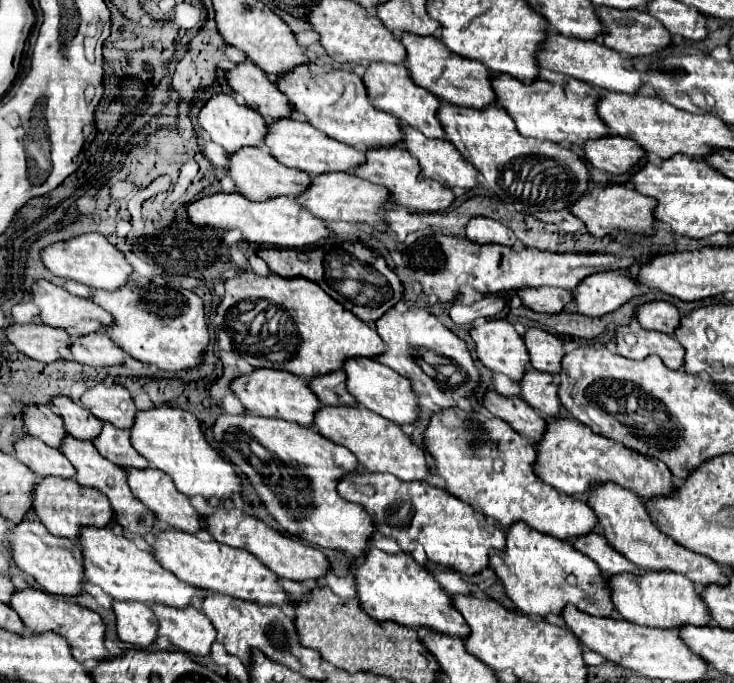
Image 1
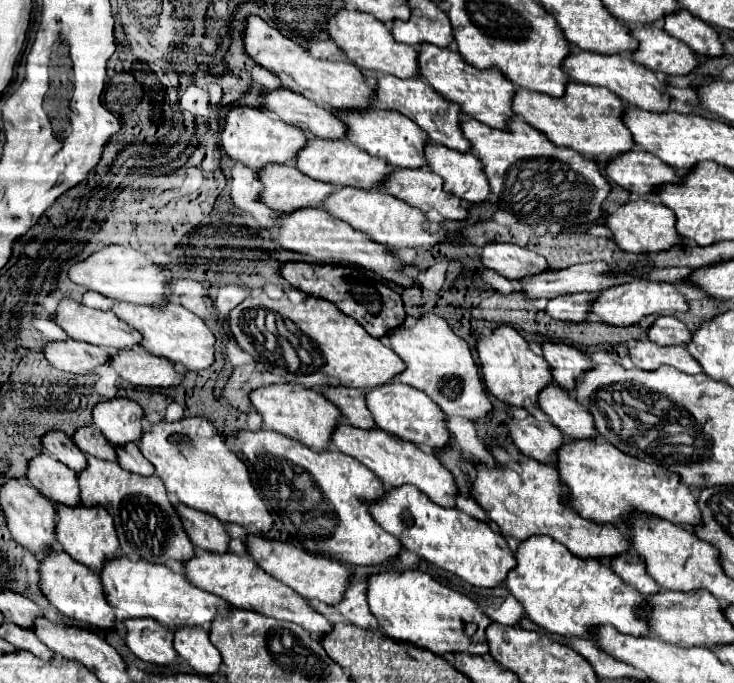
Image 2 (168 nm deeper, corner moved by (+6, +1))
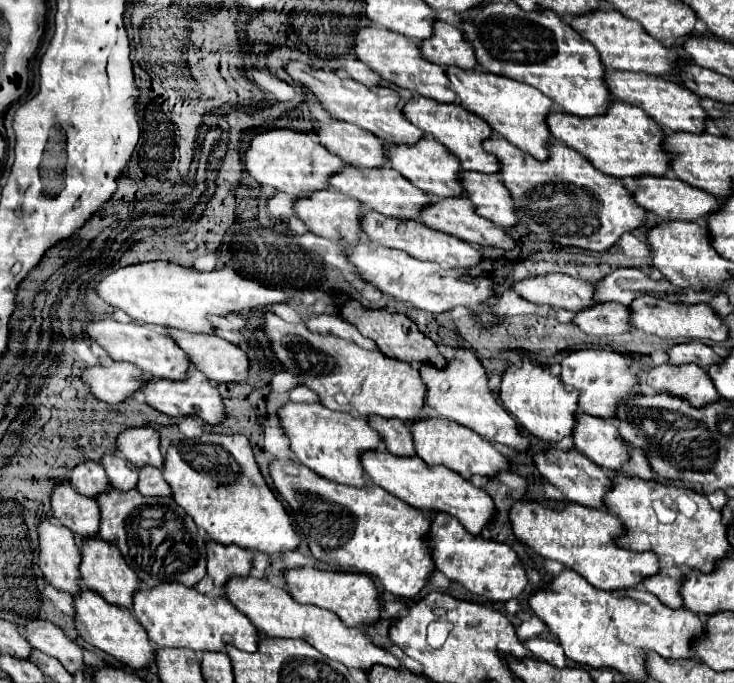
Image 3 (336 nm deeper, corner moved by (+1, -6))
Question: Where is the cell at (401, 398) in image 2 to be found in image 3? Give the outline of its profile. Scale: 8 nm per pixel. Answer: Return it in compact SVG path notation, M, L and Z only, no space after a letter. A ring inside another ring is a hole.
M427 419L427 423L415 423L411 427L411 433L415 435L415 449L417 455L427 465L445 465L447 469L459 473L463 479L469 479L473 475L483 475L487 479L497 477L503 471L509 471L509 459L503 457L489 441L475 435L467 427L459 427L457 423L443 421L443 419Z

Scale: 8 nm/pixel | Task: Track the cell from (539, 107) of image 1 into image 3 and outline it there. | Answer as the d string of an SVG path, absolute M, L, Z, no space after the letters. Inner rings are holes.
M613 101L607 115L599 115L599 117L575 117L575 115L567 115L567 113L551 113L547 117L551 135L555 137L555 141L579 151L583 157L591 159L591 163L605 175L623 179L623 177L643 177L643 175L653 175L653 177L667 177L669 169L671 169L671 155L667 155L667 151L663 149L663 139L665 139L665 131L647 115L643 113L643 109L639 107L631 107L627 103L621 101Z

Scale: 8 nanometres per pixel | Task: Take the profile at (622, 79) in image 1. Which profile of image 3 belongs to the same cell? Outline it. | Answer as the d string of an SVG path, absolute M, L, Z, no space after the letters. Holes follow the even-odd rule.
M609 71L607 73L607 87L617 101L641 107L649 117L653 117L663 129L675 133L703 133L705 119L709 117L707 111L701 107L701 99L691 93L687 87L675 85L669 79L645 75L645 73L627 73L627 71Z

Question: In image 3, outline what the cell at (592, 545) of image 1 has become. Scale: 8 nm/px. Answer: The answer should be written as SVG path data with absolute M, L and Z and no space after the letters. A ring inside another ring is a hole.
M661 563L661 571L659 575L651 577L651 579L645 579L643 581L643 587L657 595L661 603L665 603L667 607L671 609L681 609L683 607L683 599L681 599L681 593L679 593L679 587L681 587L681 581L683 581L683 571L679 567L675 567L673 563Z

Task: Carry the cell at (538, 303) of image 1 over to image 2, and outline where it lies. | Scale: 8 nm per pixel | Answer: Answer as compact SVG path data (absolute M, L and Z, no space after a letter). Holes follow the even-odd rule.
M564 294L550 298L546 304L546 314L554 320L568 320L568 322L582 322L586 320L586 314L590 310L590 300L594 300L594 294Z

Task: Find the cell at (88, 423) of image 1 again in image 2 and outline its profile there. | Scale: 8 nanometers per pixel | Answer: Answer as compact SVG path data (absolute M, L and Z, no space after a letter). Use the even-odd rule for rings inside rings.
M94 424L80 426L74 432L72 440L78 448L82 448L84 454L100 456L102 460L114 460L114 446L108 444L108 440L102 436L102 432L98 432L98 428Z

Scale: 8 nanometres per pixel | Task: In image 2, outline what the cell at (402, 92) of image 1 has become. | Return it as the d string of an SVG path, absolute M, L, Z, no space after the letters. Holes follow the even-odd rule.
M384 74L378 78L376 82L376 100L378 106L382 106L384 110L394 110L400 112L404 116L408 116L410 120L414 120L432 142L436 144L444 144L452 150L470 150L468 140L462 136L460 126L458 126L458 114L460 108L452 102L448 102L446 98L442 98L436 90L430 88L430 84L426 84L422 78L398 78L392 74Z

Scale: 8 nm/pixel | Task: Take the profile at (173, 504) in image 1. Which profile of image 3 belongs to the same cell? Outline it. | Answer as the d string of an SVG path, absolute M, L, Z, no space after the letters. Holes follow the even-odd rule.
M209 541L209 547L207 547L207 575L213 579L213 585L219 587L219 589L223 589L231 577L247 577L251 573L251 567L253 567L251 561L253 561L253 555L249 551L243 551L241 547L223 547L219 543Z

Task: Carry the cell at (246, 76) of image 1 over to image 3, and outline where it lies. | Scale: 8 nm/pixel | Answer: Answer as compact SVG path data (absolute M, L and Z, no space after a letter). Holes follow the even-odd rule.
M345 121L317 123L317 137L321 143L339 155L347 165L357 169L373 169L387 165L387 151L381 139L357 125Z

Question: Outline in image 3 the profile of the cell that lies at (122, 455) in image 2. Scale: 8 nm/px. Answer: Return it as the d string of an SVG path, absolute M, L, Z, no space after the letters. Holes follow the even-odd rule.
M145 467L139 473L137 491L149 497L171 497L169 483L163 479L161 471L155 471L155 467Z

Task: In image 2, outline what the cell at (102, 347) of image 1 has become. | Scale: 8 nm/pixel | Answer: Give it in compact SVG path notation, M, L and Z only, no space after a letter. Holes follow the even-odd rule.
M142 348L118 350L108 356L108 366L114 368L130 386L168 388L182 382L182 374L174 372L174 364L166 358L148 354Z

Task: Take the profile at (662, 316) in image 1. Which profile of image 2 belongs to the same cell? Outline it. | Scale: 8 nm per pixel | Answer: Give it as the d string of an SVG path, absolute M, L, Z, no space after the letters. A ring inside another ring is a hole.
M658 316L658 320L648 328L648 340L660 346L686 344L690 342L690 338L692 338L690 328L674 316Z

